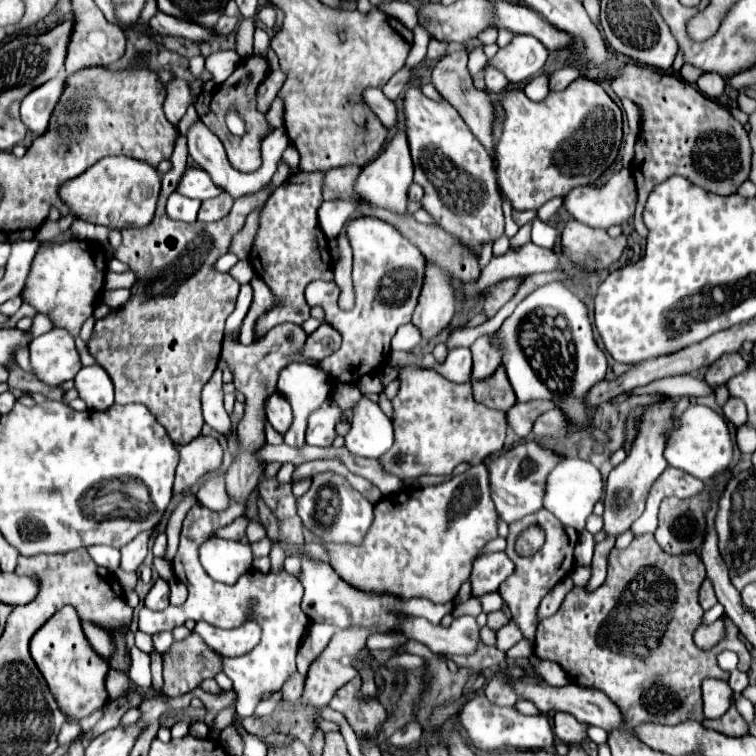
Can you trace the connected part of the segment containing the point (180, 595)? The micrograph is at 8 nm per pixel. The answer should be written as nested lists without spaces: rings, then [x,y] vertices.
[[[172,578],[168,582],[170,587],[170,596],[169,601],[172,605],[182,605],[186,601],[186,586],[180,582],[180,580],[176,580],[176,578]]]

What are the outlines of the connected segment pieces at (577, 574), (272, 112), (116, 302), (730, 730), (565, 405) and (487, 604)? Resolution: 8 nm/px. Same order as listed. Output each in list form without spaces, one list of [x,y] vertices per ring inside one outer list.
[[[578,566],[570,574],[570,578],[574,580],[574,584],[580,584],[580,586],[586,586],[588,580],[590,580],[590,576],[592,576],[592,566]]]
[[[276,98],[272,104],[270,104],[270,110],[266,112],[268,116],[268,122],[274,126],[274,128],[280,128],[284,124],[284,102],[282,98]]]
[[[122,288],[122,290],[106,290],[104,296],[102,296],[102,302],[108,308],[116,310],[116,308],[120,308],[120,304],[124,304],[128,300],[128,296],[130,296],[130,292],[126,288]]]
[[[734,704],[722,718],[706,720],[704,726],[712,728],[712,730],[716,730],[720,734],[726,734],[726,736],[744,736],[744,734],[748,734],[748,724],[740,718],[740,714],[736,712]]]
[[[560,282],[546,284],[538,290],[534,290],[530,296],[526,296],[516,306],[514,314],[504,320],[500,330],[490,334],[490,342],[496,348],[498,348],[498,340],[502,344],[502,366],[506,370],[506,376],[514,388],[518,402],[530,402],[530,400],[554,402],[558,406],[558,410],[564,412],[564,416],[570,424],[570,434],[592,424],[596,408],[588,404],[588,392],[594,384],[604,380],[606,356],[594,342],[590,318],[588,318],[588,312],[586,312],[586,306],[582,300],[578,300]]]
[[[492,592],[492,596],[482,596],[480,600],[482,600],[482,608],[484,608],[486,614],[488,612],[494,612],[494,610],[500,610],[502,604],[504,604],[504,600],[500,598],[498,592]]]

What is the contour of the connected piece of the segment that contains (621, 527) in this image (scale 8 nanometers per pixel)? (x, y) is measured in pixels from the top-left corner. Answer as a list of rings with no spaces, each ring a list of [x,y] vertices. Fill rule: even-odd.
[[[664,396],[662,400],[650,404],[650,410],[644,412],[638,420],[636,420],[636,434],[634,434],[634,442],[632,442],[632,450],[628,452],[626,460],[622,464],[618,464],[608,480],[606,480],[606,494],[604,494],[604,532],[608,536],[618,536],[622,532],[626,532],[632,522],[644,512],[644,504],[646,504],[646,496],[654,484],[654,480],[664,472],[664,468],[668,466],[666,458],[664,458],[664,448],[668,444],[668,436],[670,432],[674,432],[680,422],[678,416],[674,414],[674,402]]]

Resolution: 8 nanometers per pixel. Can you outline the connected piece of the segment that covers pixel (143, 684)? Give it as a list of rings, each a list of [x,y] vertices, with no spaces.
[[[136,646],[130,652],[130,670],[128,676],[138,684],[142,690],[150,690],[152,674],[150,674],[150,656],[140,652]]]

